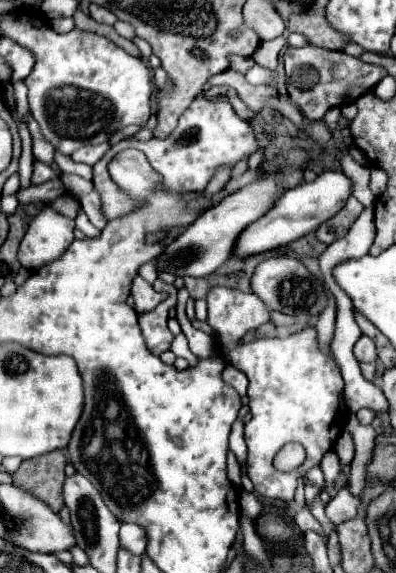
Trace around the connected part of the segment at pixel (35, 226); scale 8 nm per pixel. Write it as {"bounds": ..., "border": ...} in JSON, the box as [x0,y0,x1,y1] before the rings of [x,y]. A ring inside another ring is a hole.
{"bounds":[18,206,74,270],"border":[[[44,206],[28,224],[20,242],[18,260],[28,270],[38,270],[60,258],[74,240],[74,220]]]}

